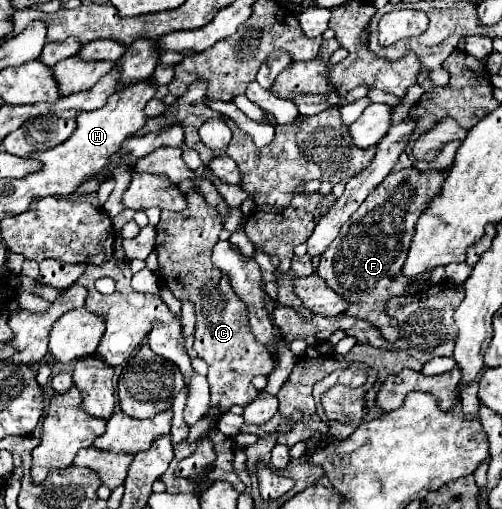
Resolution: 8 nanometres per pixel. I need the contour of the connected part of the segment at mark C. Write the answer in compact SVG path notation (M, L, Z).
M191 190L185 192L187 198L187 208L181 212L175 212L173 216L161 216L159 224L155 226L157 230L157 238L155 238L155 250L159 256L159 280L161 286L167 288L175 298L179 300L189 300L195 306L195 316L197 316L197 324L195 324L195 352L199 358L203 358L209 364L209 388L211 388L211 406L219 408L221 412L207 412L207 416L219 416L223 412L227 412L233 404L239 406L247 406L259 392L251 386L251 378L257 374L269 374L273 370L273 358L271 354L259 346L255 342L255 336L249 332L247 326L247 310L243 306L243 302L237 298L237 294L233 292L229 280L225 274L221 274L213 264L211 264L211 248L213 244L219 242L219 232L223 230L221 224L221 216L217 214L215 208L211 208L205 198Z

